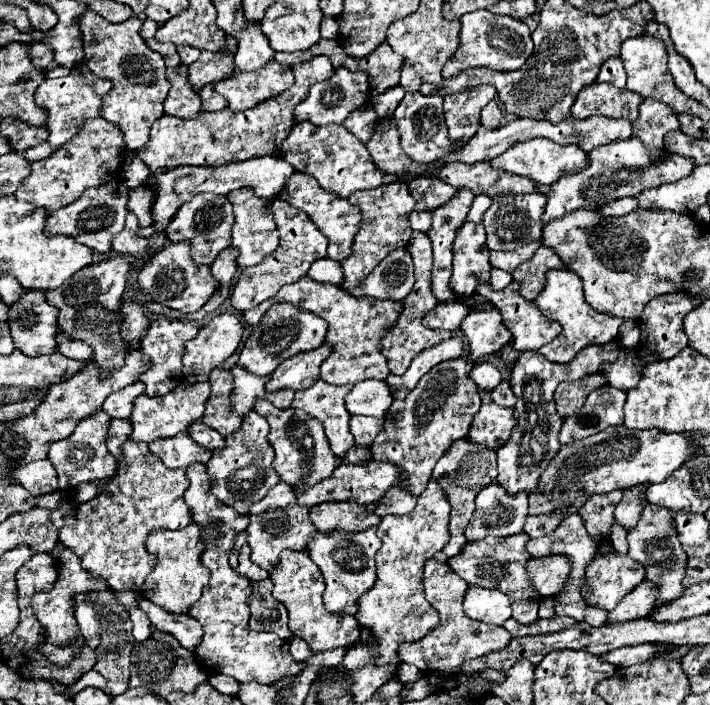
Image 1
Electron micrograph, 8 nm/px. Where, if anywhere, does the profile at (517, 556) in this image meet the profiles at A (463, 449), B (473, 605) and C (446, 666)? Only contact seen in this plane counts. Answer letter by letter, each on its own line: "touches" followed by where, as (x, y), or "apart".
A: touches (459, 552)
B: touches (495, 589)
C: touches (457, 573)

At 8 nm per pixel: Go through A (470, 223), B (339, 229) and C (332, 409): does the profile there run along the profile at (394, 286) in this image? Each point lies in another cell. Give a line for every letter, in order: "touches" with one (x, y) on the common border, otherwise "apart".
A: apart
B: apart
C: apart

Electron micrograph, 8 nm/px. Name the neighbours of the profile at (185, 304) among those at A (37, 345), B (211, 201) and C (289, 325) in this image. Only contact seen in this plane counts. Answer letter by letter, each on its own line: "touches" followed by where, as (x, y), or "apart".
A: apart
B: touches (189, 253)
C: apart

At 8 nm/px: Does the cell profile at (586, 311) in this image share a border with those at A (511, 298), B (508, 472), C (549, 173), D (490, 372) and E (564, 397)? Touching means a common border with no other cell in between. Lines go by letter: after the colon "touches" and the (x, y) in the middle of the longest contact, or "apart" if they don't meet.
A: touches (549, 319)
B: touches (575, 356)
C: apart
D: apart
E: apart

